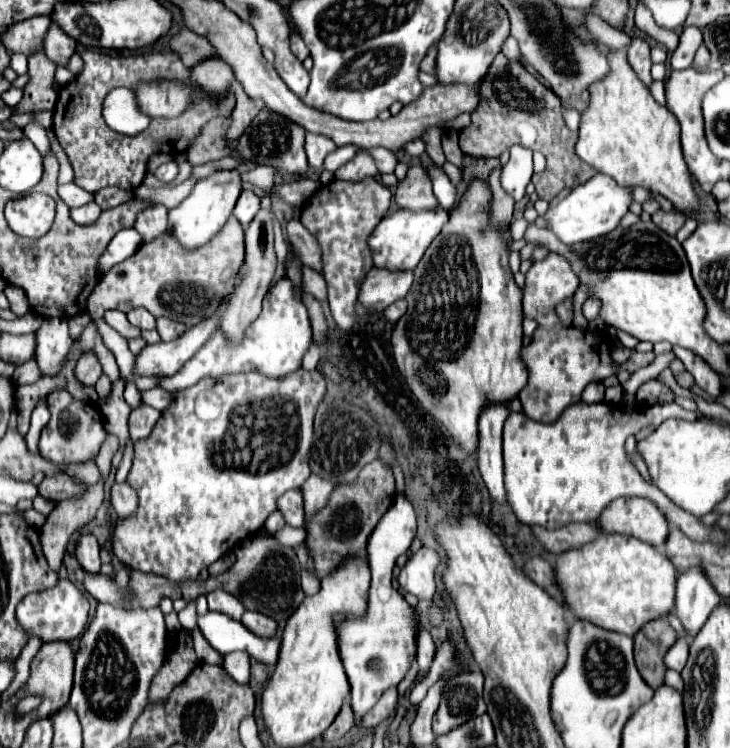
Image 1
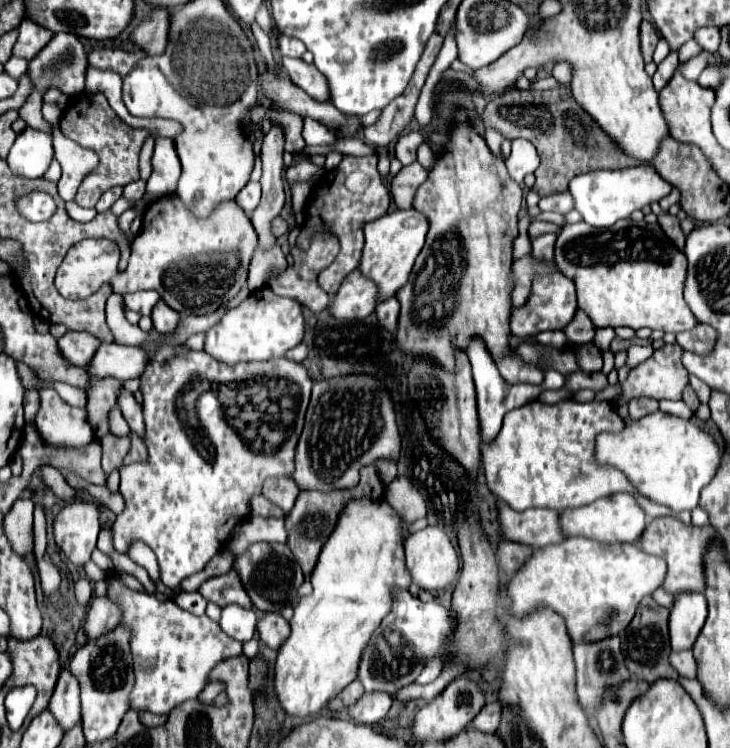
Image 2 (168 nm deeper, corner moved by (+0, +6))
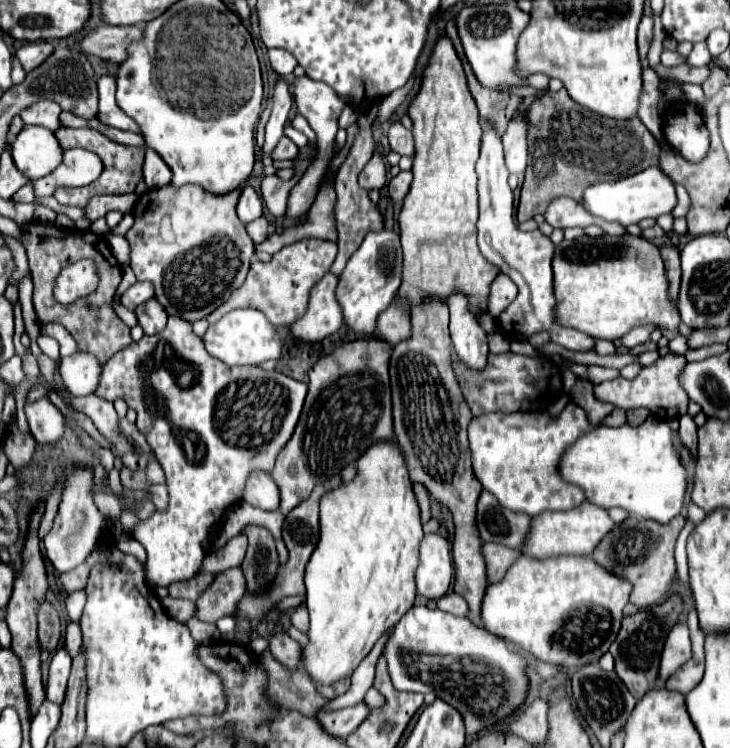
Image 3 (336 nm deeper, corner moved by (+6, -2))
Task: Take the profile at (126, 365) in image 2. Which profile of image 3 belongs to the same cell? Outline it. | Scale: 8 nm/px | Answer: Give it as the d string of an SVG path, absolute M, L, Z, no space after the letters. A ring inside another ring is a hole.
M76 352L68 358L60 360L60 374L64 378L64 386L76 394L86 396L96 390L100 382L100 372L104 370L104 362L96 360L90 352Z

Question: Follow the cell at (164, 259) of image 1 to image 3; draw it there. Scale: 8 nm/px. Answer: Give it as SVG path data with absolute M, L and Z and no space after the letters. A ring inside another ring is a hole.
M186 184L182 188L162 186L144 192L134 212L134 226L126 234L130 242L130 268L138 282L152 282L156 290L156 300L164 306L170 316L180 316L188 322L196 322L212 314L224 300L232 296L246 280L250 258L254 256L254 242L246 232L246 226L236 214L240 190L228 192L224 196L214 196L196 184Z

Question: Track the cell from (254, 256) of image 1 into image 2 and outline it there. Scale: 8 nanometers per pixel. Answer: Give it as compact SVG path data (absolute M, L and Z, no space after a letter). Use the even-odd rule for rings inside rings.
M272 124L268 134L262 142L262 200L254 214L250 216L256 232L258 232L258 248L268 250L276 238L270 232L270 222L274 216L280 214L284 206L284 164L282 164L282 152L284 152L284 128L282 124Z

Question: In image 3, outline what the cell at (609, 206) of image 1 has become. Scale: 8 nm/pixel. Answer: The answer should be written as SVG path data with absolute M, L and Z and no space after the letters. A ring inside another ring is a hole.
M652 166L630 178L592 184L590 188L584 190L582 206L588 214L596 218L602 218L606 222L618 222L622 226L630 226L630 224L638 224L644 218L658 218L662 214L670 214L672 208L676 206L676 192L674 192L674 184L670 182L670 178L664 176L660 168Z

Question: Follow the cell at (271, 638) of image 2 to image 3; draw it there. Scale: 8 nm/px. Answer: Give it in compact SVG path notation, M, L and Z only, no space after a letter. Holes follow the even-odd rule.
M274 632L270 636L270 652L286 668L300 666L300 644L292 640L286 632Z

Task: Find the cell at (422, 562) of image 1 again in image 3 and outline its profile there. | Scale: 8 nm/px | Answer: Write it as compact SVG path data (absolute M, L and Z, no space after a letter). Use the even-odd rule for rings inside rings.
M426 534L420 544L420 564L416 568L416 588L424 598L442 598L452 582L450 544L440 534Z

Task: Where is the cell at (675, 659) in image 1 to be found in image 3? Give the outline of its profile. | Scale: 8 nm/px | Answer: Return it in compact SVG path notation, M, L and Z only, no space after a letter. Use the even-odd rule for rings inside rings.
M694 606L688 608L686 620L688 620L688 626L690 626L694 654L664 684L664 688L676 690L680 694L688 694L702 680L702 674L704 674L704 640L702 640L702 632L700 632L700 626L698 626L698 618L696 618L696 608Z

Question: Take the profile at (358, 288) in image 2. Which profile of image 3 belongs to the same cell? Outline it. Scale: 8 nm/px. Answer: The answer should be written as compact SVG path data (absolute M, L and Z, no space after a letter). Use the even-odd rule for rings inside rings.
M326 274L312 288L308 310L292 324L292 334L306 342L316 342L338 332L344 324L344 312L336 300L336 276Z

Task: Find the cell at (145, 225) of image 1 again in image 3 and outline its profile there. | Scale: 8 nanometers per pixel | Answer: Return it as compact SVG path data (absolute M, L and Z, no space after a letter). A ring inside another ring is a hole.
M108 230L106 240L108 240L108 246L112 250L112 256L120 262L122 268L128 268L130 266L130 246L128 240L124 236L114 234L112 230Z

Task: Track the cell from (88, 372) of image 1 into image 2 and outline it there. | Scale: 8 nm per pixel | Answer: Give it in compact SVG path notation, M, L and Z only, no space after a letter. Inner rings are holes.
M92 378L86 410L88 410L88 420L98 438L110 432L108 416L110 416L110 410L118 406L118 392L120 392L118 380L94 380Z

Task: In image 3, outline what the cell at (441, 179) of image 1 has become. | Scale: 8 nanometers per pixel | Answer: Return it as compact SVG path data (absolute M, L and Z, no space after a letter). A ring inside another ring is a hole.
M392 122L390 132L388 132L388 140L390 140L390 148L394 152L398 152L400 156L414 158L414 138L412 138L412 132L406 130L400 122Z

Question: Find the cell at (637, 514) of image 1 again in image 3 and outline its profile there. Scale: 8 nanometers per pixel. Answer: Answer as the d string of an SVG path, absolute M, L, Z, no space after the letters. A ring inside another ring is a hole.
M584 502L572 510L564 512L542 512L532 518L532 528L528 532L528 544L524 544L522 554L532 558L550 558L560 554L578 554L590 556L596 550L596 544L604 540L608 532L612 532L616 524L608 516L608 512L592 502Z

